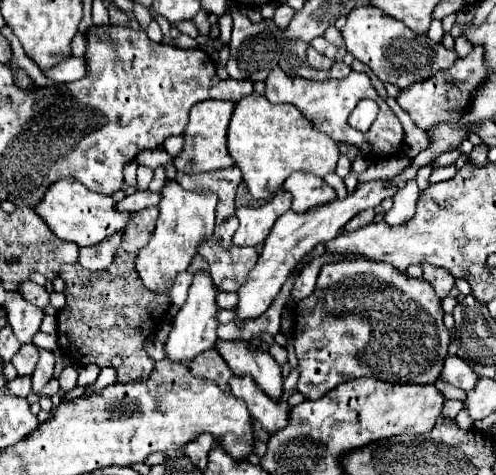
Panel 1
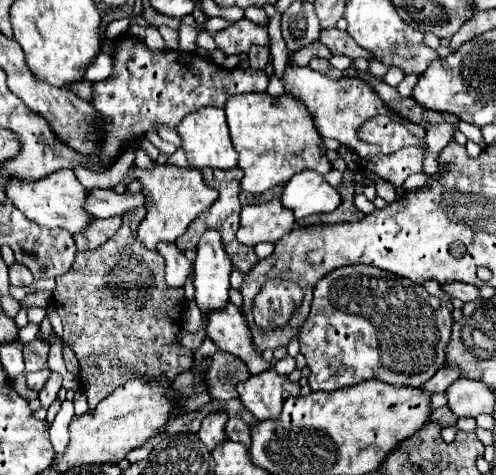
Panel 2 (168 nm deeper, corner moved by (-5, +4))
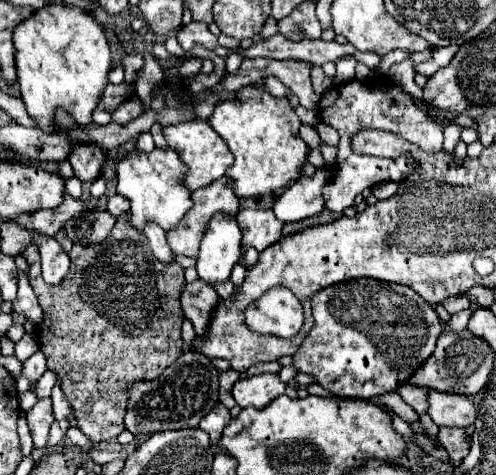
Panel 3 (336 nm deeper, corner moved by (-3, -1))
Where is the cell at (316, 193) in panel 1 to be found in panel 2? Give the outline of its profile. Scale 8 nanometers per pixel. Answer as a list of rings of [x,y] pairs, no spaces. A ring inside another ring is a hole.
[[[300,171],[286,183],[282,203],[294,211],[296,219],[302,219],[314,213],[334,211],[340,205],[340,195],[316,171]]]

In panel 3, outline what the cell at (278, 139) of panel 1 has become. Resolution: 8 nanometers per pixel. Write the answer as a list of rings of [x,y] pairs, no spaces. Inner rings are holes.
[[[250,84],[240,88],[234,100],[222,100],[222,104],[214,108],[208,124],[234,154],[234,164],[228,168],[226,176],[234,180],[234,194],[238,198],[274,192],[298,178],[308,154],[306,142],[298,134],[300,118],[286,98],[272,96],[266,86],[258,88]]]

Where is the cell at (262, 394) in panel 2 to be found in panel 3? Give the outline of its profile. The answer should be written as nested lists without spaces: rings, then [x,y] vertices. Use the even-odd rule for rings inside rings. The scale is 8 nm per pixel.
[[[258,374],[250,378],[240,378],[238,384],[234,384],[232,394],[240,408],[264,408],[276,396],[286,394],[286,388],[288,384],[284,384],[276,374]]]

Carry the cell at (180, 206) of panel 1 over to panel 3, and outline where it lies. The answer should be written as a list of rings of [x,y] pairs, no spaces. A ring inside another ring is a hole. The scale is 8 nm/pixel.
[[[134,148],[118,162],[116,172],[118,194],[130,200],[130,224],[138,230],[144,228],[146,220],[154,220],[164,230],[172,230],[182,220],[182,216],[192,208],[190,190],[184,188],[182,184],[186,164],[182,164],[180,156],[172,148],[154,148],[148,154]]]

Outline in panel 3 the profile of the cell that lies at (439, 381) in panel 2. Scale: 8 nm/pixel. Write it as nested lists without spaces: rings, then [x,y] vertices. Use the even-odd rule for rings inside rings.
[[[402,384],[402,388],[398,388],[398,394],[402,396],[402,400],[408,404],[408,406],[412,406],[418,414],[426,414],[426,394],[428,394],[428,390],[426,388],[416,388],[416,386],[412,386],[412,384]]]

